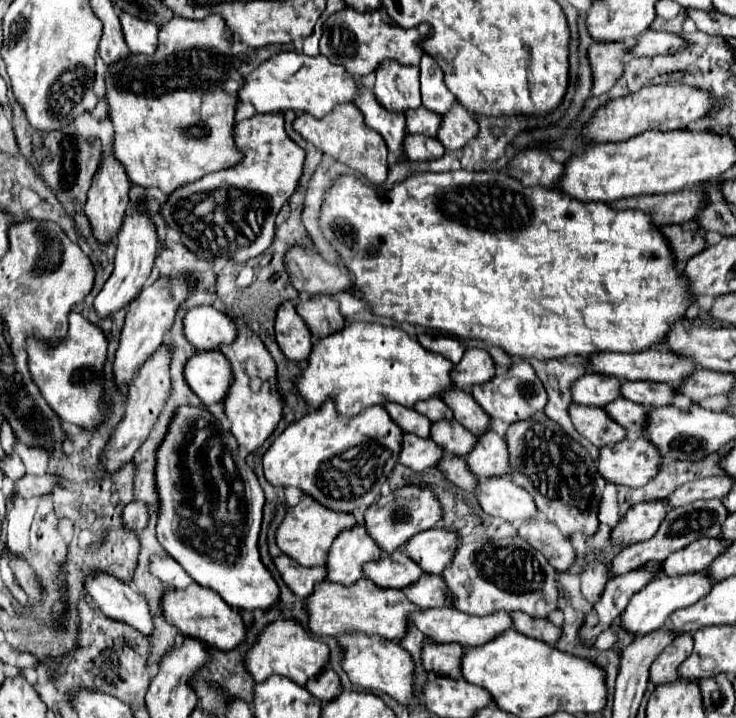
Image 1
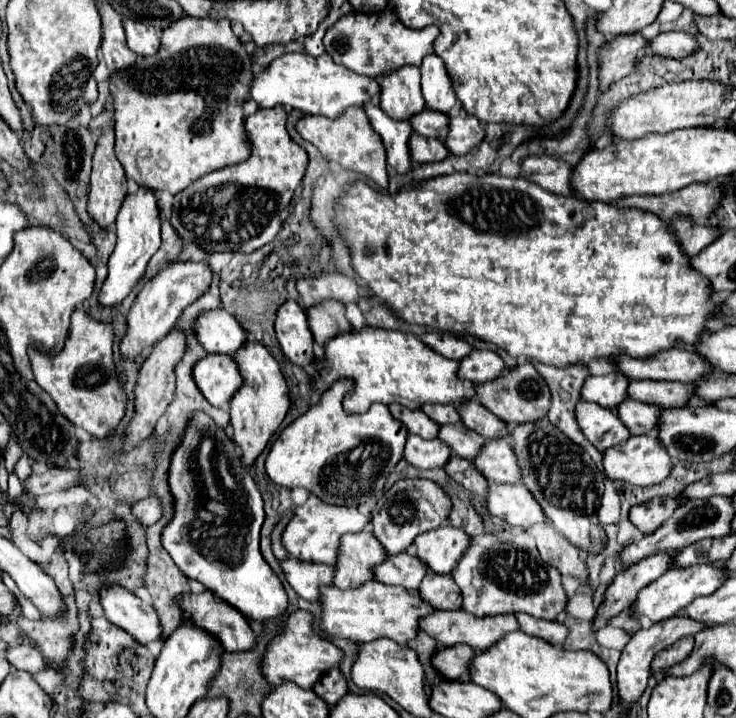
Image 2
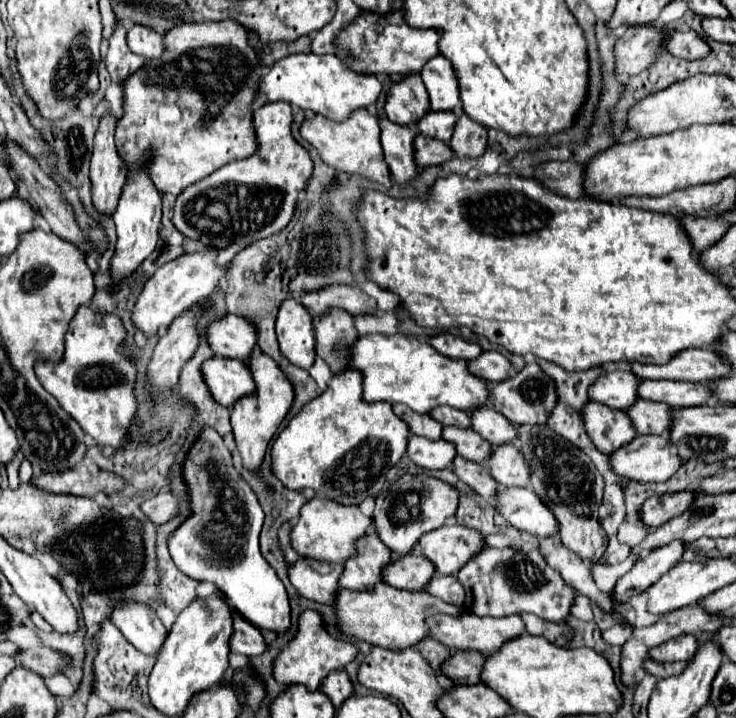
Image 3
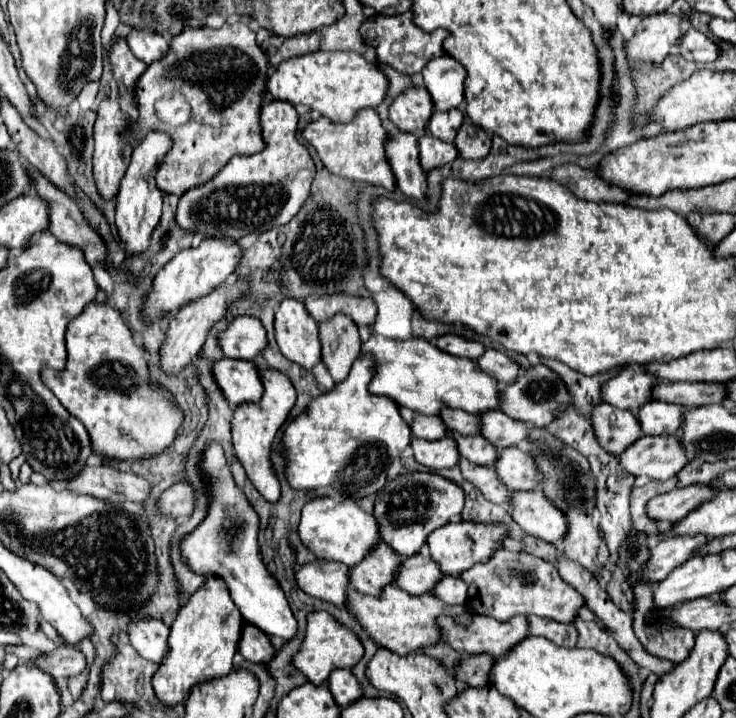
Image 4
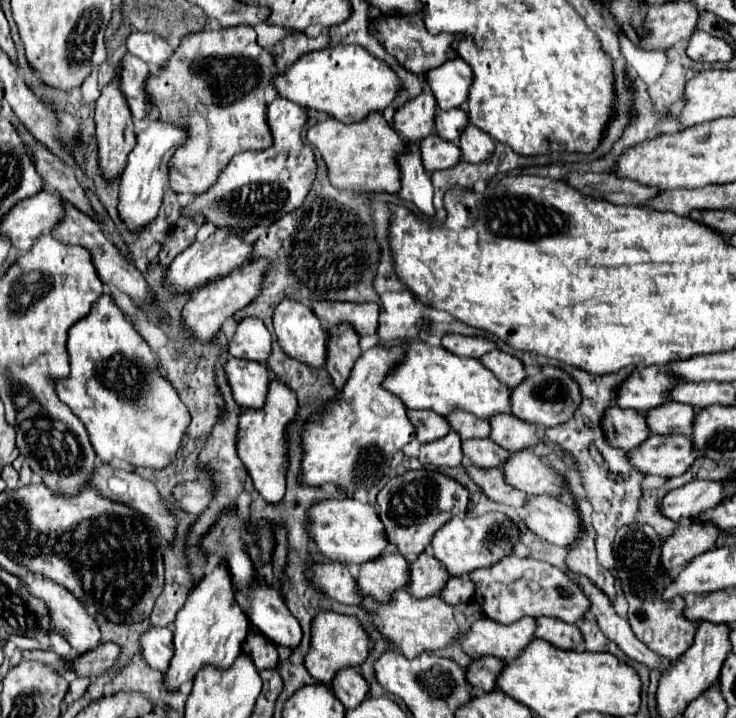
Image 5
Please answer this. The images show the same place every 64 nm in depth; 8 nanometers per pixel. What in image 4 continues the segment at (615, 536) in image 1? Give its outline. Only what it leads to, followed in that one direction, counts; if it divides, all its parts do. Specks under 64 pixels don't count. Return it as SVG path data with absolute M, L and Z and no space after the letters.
M686 486L652 498L646 510L650 518L674 524L698 506L702 506L704 502L708 502L712 496L716 496L716 490L710 486Z

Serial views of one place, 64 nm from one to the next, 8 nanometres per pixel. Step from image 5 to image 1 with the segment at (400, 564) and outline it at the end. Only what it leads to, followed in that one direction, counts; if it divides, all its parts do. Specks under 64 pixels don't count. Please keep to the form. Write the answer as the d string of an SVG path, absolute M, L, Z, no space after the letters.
M364 526L346 530L338 534L334 546L330 548L330 562L326 562L328 580L342 586L350 586L364 578L362 566L366 562L378 560L380 554L380 546L372 540Z

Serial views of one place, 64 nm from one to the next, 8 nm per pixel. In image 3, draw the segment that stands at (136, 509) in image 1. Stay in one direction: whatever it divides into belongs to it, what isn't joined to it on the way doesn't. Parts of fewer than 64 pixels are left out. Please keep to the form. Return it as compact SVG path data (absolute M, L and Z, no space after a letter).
M170 490L156 494L154 498L146 500L142 504L142 512L154 522L154 524L166 524L178 514L178 496Z

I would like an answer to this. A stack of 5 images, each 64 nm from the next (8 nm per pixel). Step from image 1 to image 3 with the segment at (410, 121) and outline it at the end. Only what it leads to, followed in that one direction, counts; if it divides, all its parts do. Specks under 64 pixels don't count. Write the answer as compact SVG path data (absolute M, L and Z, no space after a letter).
M430 110L430 114L426 114L426 118L422 118L422 122L418 122L418 130L424 136L442 140L442 142L450 142L450 136L454 134L454 124L456 124L458 116L454 112L434 112Z

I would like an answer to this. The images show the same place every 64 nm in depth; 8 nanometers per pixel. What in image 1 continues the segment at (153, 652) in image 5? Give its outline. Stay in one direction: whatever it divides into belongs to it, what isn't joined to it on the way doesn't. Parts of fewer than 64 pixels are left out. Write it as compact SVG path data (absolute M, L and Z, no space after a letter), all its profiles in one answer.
M94 574L86 578L86 590L108 618L124 622L144 636L154 632L154 618L148 602L144 596L136 594L132 586L122 584L108 574Z

